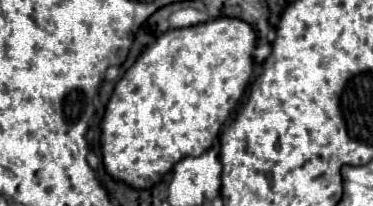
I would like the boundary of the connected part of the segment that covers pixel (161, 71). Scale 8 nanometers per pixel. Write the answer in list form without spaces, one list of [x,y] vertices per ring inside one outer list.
[[[216,18],[198,26],[168,30],[162,34],[126,70],[106,104],[106,114],[100,124],[100,150],[106,172],[118,182],[124,182],[136,190],[144,190],[160,182],[162,176],[168,174],[184,156],[204,154],[244,96],[244,88],[252,76],[254,48],[254,30],[250,24],[238,18]]]

